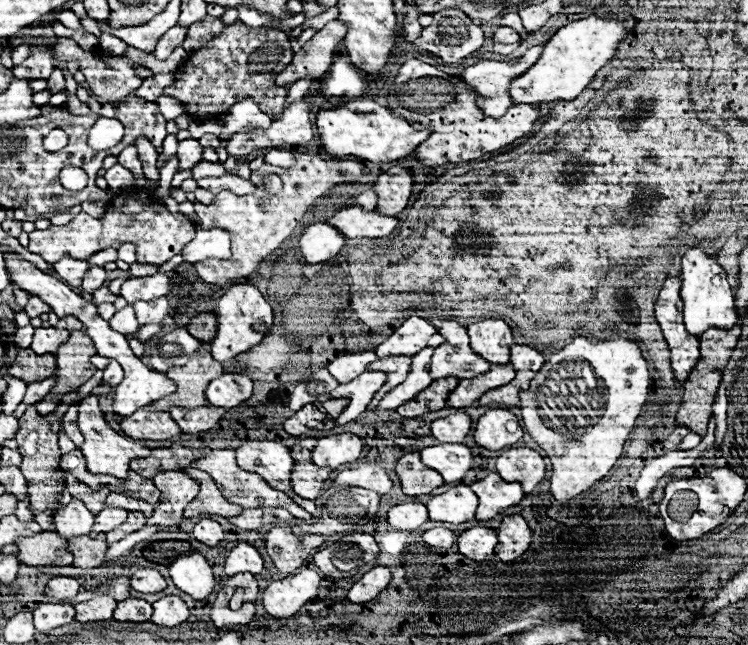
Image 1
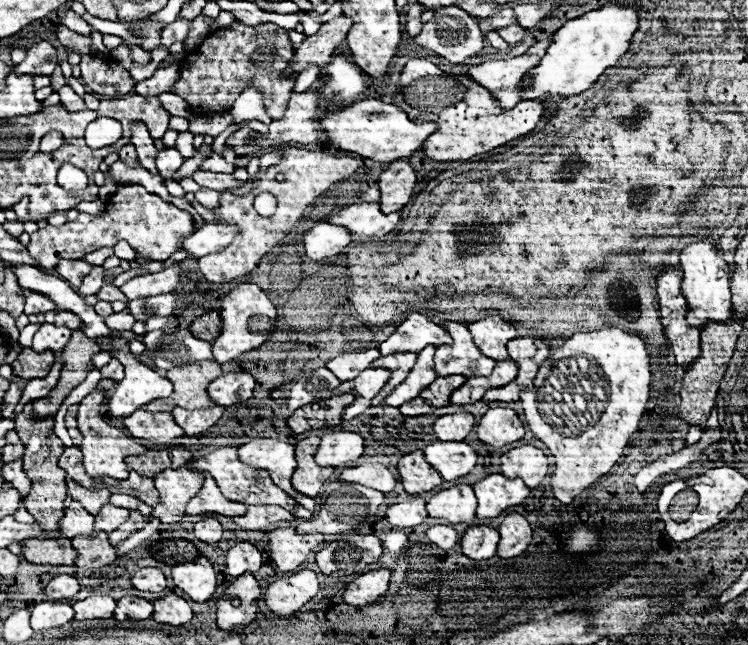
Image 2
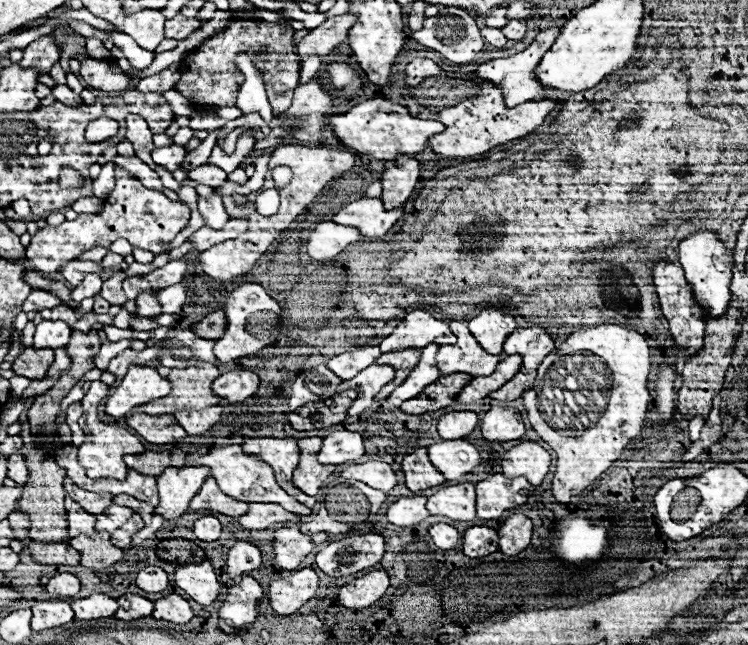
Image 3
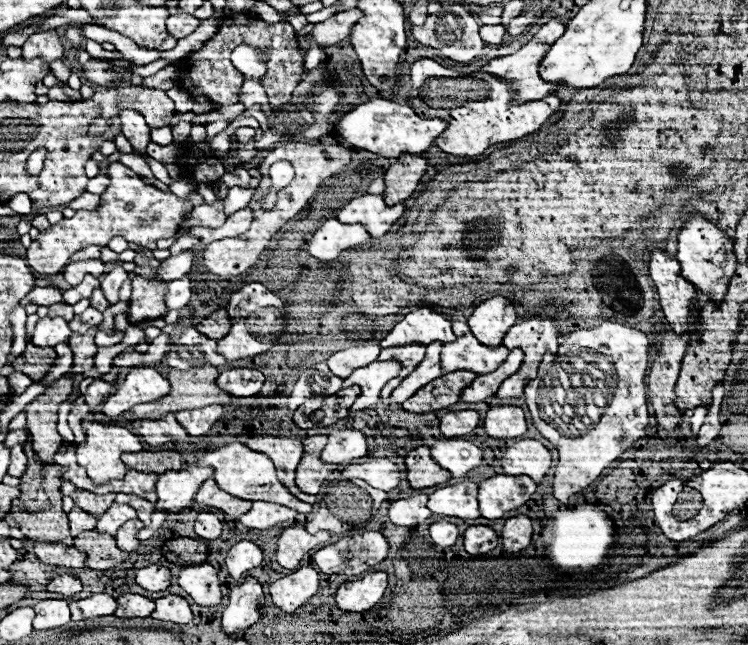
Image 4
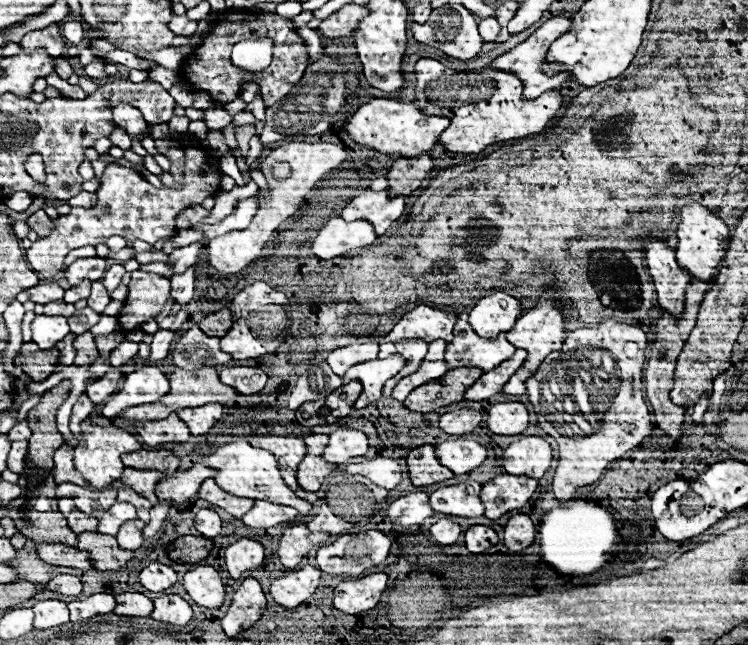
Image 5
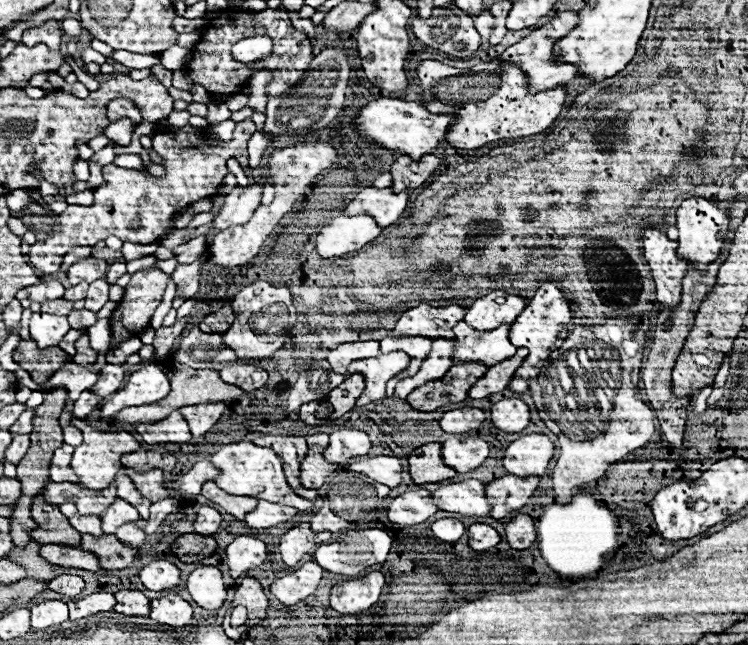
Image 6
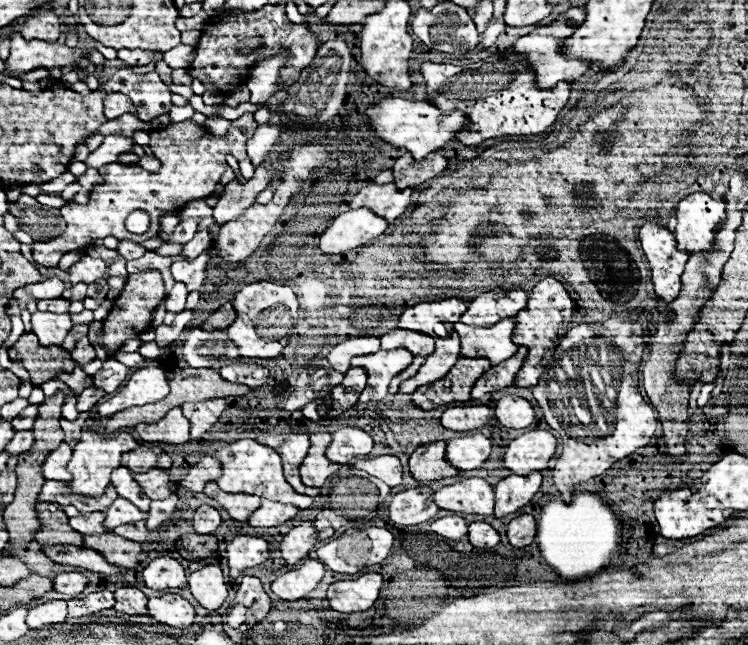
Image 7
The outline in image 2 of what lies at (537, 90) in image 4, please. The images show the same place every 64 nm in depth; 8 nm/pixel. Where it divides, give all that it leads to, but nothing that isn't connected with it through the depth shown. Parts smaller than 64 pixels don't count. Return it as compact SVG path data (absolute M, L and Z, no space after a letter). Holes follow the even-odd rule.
M552 36L536 42L532 48L528 48L526 54L516 56L516 58L488 60L478 66L470 66L466 74L476 84L492 92L503 111L511 109L520 102L518 100L518 80L522 80L522 76L526 76L526 72L534 68L538 60L542 60L542 56L546 54L546 48L550 46L550 40Z

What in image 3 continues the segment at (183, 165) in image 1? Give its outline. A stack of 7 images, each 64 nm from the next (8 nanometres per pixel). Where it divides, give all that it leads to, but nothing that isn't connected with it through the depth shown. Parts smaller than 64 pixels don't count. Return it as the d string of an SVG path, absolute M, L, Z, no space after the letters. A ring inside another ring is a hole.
M180 128L178 132L176 132L176 136L174 136L174 144L178 144L178 146L182 146L182 148L186 148L188 150L188 142L194 138L194 130L192 128Z

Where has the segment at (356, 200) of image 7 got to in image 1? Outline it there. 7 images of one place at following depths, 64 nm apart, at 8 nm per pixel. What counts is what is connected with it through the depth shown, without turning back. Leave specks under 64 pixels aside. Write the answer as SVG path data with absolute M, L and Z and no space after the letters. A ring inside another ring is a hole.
M360 206L342 208L326 222L346 238L384 238L390 236L398 224L398 220L392 216L364 212Z

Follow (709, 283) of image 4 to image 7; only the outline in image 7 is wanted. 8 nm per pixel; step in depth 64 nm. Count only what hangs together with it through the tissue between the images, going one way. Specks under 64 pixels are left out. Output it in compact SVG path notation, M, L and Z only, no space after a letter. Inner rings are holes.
M696 192L686 196L678 208L676 208L676 242L678 250L684 252L708 252L714 246L716 240L716 230L726 222L726 204L722 200L714 200L710 194Z

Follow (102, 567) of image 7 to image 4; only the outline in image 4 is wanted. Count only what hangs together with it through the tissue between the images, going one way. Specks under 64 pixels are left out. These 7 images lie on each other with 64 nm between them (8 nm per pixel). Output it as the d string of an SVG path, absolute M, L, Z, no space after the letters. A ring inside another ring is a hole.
M36 542L34 552L40 562L68 566L68 568L84 568L84 554L78 552L74 546L60 543Z

